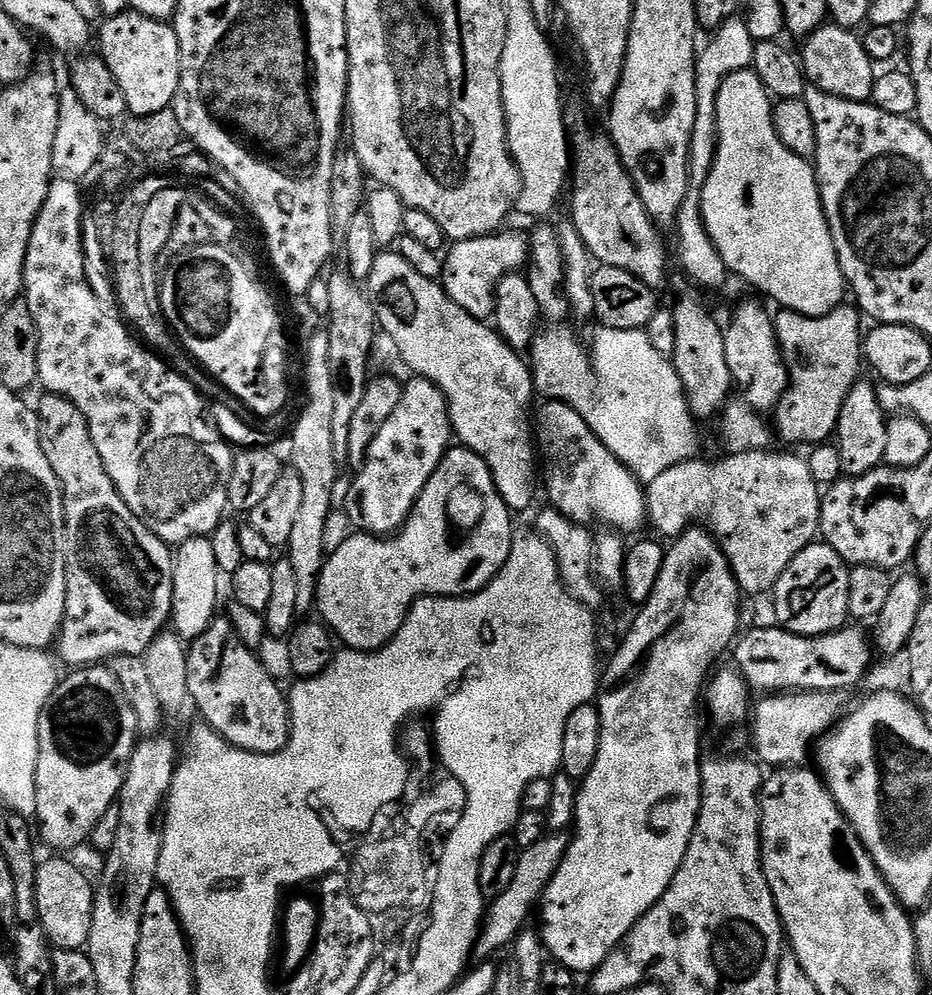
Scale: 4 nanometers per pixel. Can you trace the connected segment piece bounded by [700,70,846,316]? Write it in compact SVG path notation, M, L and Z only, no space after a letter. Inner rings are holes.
M751 70L731 72L722 82L716 95L716 152L712 156L710 174L700 192L700 213L704 219L704 228L710 234L718 254L722 254L722 262L733 277L741 276L748 284L753 284L769 301L777 300L781 309L797 312L803 316L825 316L840 307L846 300L846 285L844 275L838 262L838 254L834 250L832 235L826 222L824 207L820 201L820 187L816 181L815 167L805 157L794 154L786 146L782 146L782 138L772 128L773 101L770 99L766 86L758 78L758 74Z

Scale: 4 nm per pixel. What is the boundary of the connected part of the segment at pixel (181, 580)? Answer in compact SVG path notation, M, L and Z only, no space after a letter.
M195 537L177 547L173 559L172 585L174 598L172 599L172 614L170 624L173 631L181 640L191 642L202 635L216 618L214 610L218 602L218 578L220 571L215 561L214 548L209 537Z

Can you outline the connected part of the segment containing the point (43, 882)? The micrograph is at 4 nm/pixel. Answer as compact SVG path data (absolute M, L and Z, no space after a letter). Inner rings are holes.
M48 860L36 866L36 909L42 930L48 935L48 943L56 950L80 950L90 938L90 918L94 910L94 884L84 877L80 868L75 868L68 860Z

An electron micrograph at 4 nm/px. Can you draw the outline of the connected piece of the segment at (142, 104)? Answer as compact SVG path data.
M125 10L107 17L98 28L98 54L110 66L110 74L126 98L128 112L133 117L156 114L171 108L180 81L180 51L178 38L171 23Z

